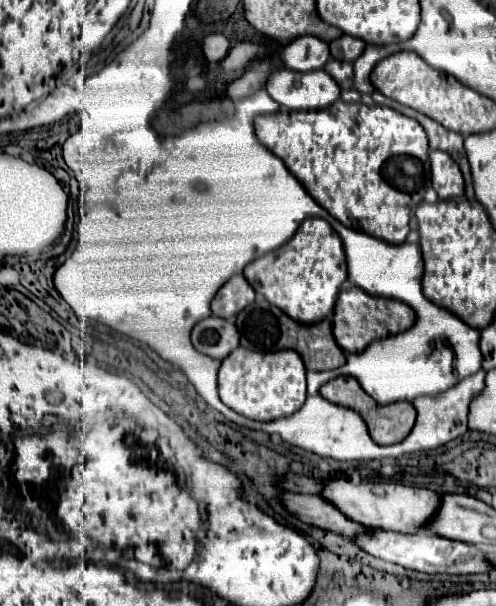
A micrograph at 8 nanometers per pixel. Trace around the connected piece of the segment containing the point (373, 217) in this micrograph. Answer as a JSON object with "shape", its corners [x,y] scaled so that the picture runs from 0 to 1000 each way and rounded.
{"shape":[[[675,167],[643,183],[579,183],[514,193],[514,223],[615,305],[623,322],[704,378],[813,401],[829,342],[845,338],[865,292],[865,239],[853,210],[784,177]]]}

